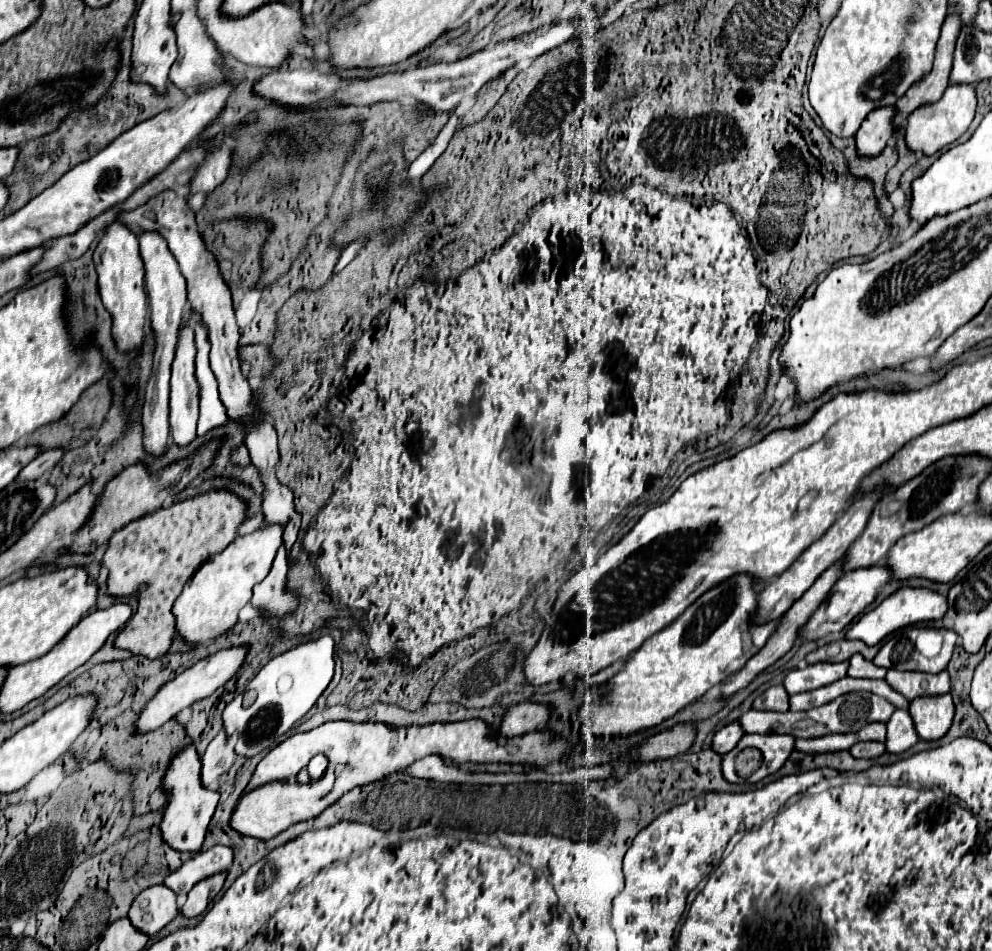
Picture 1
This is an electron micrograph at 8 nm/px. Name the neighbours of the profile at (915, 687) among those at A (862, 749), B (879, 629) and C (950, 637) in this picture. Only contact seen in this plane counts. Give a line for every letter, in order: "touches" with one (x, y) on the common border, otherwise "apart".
A: apart
B: apart
C: touches (915, 670)

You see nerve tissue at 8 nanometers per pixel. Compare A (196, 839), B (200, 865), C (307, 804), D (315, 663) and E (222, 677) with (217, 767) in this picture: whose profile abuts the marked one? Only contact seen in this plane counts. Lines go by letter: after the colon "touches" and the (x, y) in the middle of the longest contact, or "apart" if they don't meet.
A: touches (200, 777)
B: apart
C: apart
D: touches (235, 748)
E: apart

